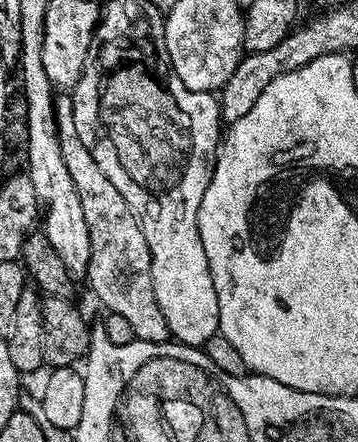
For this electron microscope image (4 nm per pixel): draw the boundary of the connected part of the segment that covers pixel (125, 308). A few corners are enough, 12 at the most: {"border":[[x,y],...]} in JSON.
{"border":[[53,101],[89,231],[87,281],[136,339],[169,340],[137,215]]}

